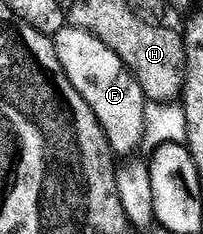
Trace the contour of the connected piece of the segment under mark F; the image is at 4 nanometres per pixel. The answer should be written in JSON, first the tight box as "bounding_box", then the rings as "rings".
{"bounding_box":[53,24,149,151],"rings":[[[70,24],[57,32],[53,41],[61,68],[72,82],[73,88],[84,97],[86,104],[96,114],[106,141],[119,150],[138,151],[149,113],[149,99],[121,56],[88,30],[80,30],[78,26]]]}

